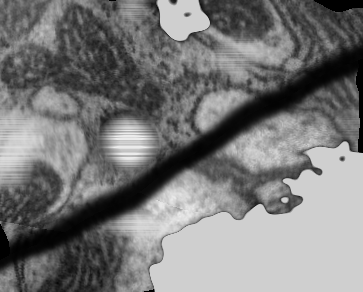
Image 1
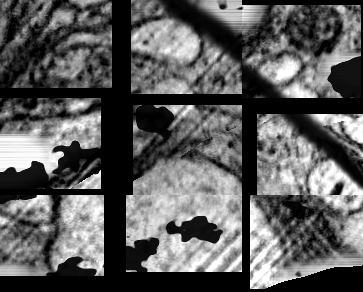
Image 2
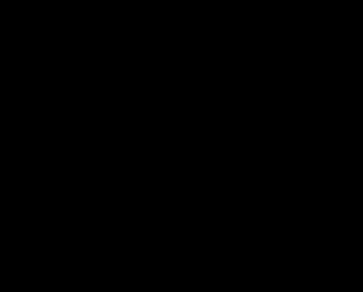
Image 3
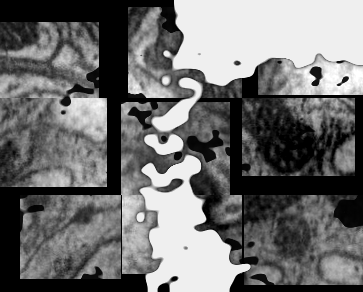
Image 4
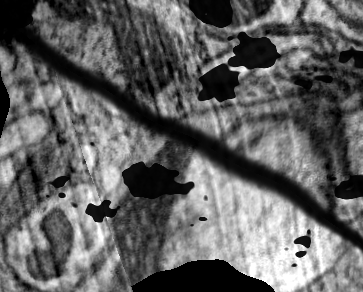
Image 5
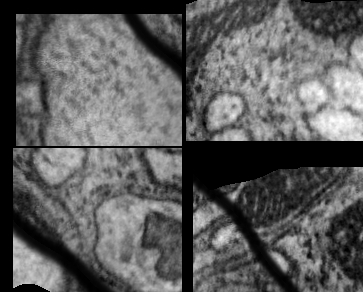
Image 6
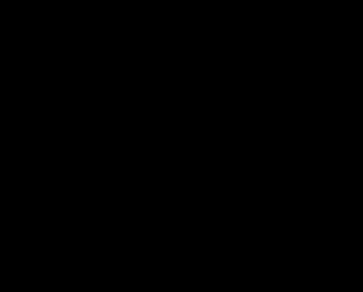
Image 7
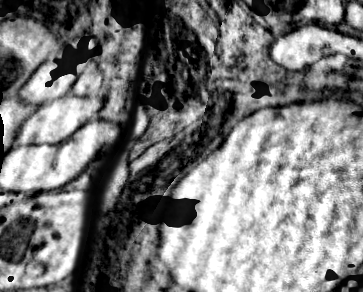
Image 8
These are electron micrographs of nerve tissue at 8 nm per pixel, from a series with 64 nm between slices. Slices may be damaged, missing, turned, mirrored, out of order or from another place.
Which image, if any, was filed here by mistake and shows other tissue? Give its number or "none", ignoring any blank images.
none

